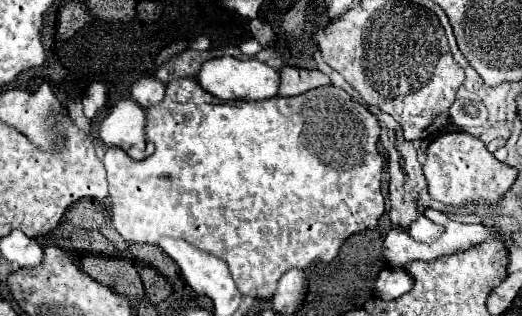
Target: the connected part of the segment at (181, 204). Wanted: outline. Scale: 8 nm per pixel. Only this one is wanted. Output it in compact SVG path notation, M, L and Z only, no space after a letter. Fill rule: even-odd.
M181 78L167 84L165 98L161 100L161 104L151 106L145 112L145 116L147 116L147 126L145 126L147 138L155 144L155 154L151 158L147 158L145 162L133 162L119 148L107 148L103 156L103 164L105 164L107 180L109 180L109 198L113 202L113 226L127 242L157 244L159 238L171 236L171 238L181 238L197 246L199 250L225 260L239 292L245 296L249 294L259 300L269 300L275 294L281 274L285 274L287 270L291 268L305 270L315 260L331 262L337 256L345 238L363 230L375 230L379 224L379 216L385 210L381 188L379 188L381 170L383 170L383 156L377 150L379 132L381 132L379 122L363 104L355 102L345 90L337 86L313 88L293 98L273 96L273 98L265 98L257 102L225 102L201 90L195 78Z

